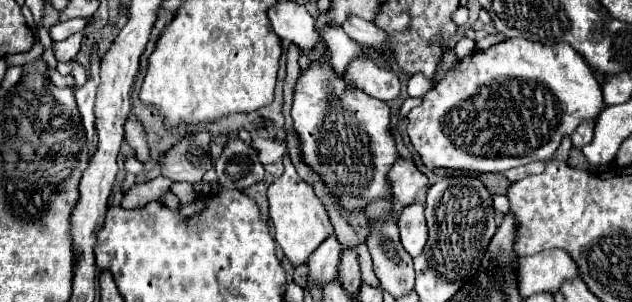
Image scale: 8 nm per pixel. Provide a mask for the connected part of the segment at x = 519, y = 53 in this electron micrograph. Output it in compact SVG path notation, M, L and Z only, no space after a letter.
M509 39L485 51L459 59L447 75L421 97L421 105L407 115L407 135L429 169L463 169L501 173L533 161L549 161L561 137L571 135L583 119L597 119L605 109L599 83L585 59L567 43L541 45L527 39Z

